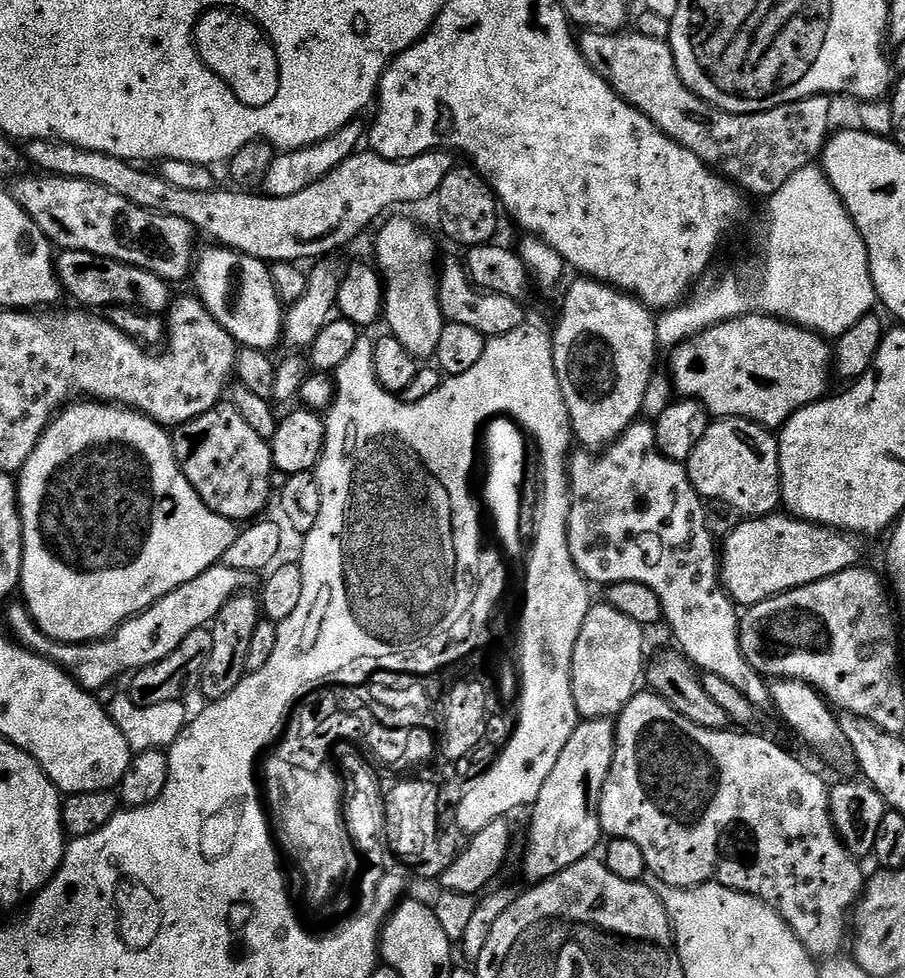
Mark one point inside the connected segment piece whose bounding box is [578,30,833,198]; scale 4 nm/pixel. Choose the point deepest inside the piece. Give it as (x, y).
(757, 152)

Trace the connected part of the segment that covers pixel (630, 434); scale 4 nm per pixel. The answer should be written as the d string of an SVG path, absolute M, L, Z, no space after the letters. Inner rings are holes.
M644 423L631 424L599 454L592 450L576 450L569 455L568 490L572 493L568 515L570 554L585 580L593 585L642 582L642 586L650 586L650 590L658 594L658 602L662 602L663 623L673 623L675 647L687 660L701 673L726 678L726 682L738 686L752 704L763 706L768 700L769 681L756 672L754 666L746 662L746 654L742 654L741 613L724 612L726 593L720 579L718 540L712 537L705 501L690 482L687 467L679 460L666 458L666 454L658 450L655 423Z

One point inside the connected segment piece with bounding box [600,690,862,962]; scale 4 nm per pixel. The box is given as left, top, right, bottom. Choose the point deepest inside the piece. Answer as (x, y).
(705, 807)

